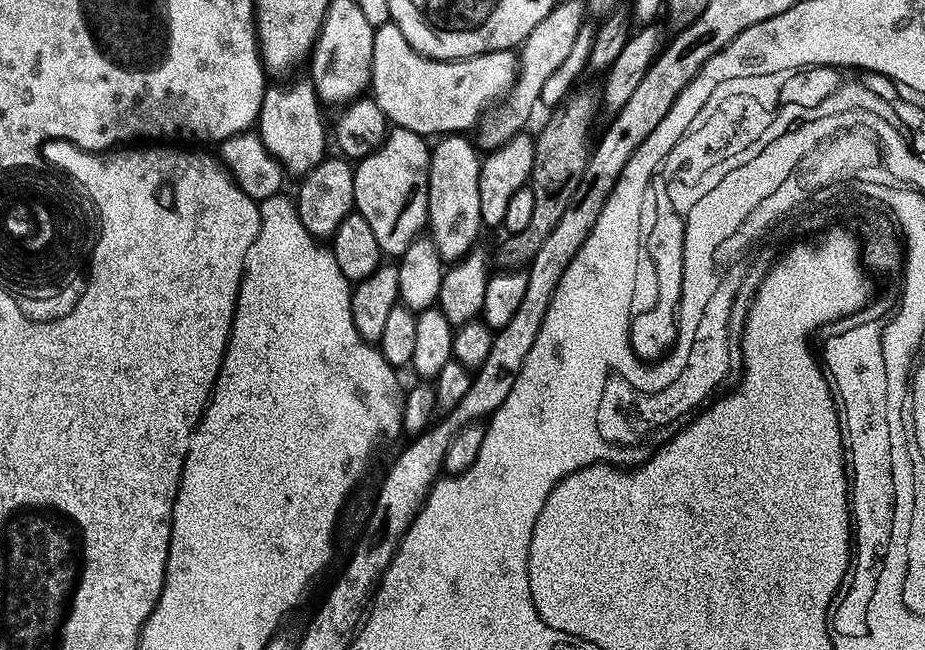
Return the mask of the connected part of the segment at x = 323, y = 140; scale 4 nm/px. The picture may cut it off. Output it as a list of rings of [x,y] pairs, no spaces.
[[[311,79],[296,80],[293,84],[280,84],[277,88],[265,87],[258,131],[266,150],[284,168],[289,177],[303,178],[318,162],[326,158],[330,148],[330,132],[320,113],[322,101],[316,97],[316,87]]]

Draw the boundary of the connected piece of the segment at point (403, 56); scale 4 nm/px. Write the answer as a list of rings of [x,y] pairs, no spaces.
[[[389,22],[377,27],[374,34],[370,95],[397,128],[414,130],[425,138],[464,134],[481,123],[480,112],[503,101],[516,83],[517,71],[518,56],[512,50],[487,52],[465,60],[432,60],[416,52],[402,30]]]

